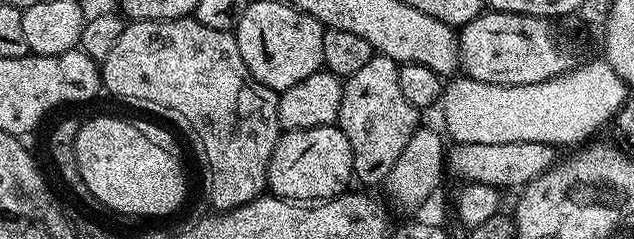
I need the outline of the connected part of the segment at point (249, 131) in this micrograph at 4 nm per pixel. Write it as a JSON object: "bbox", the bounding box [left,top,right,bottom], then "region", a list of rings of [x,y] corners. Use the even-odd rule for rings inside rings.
{"bbox":[99,17,282,212],"region":[[[195,17],[187,19],[175,19],[174,21],[142,21],[141,23],[132,21],[125,26],[122,37],[106,53],[106,57],[99,64],[100,82],[105,92],[109,91],[116,99],[121,99],[128,107],[137,107],[140,111],[149,111],[152,115],[157,115],[160,119],[169,119],[186,138],[192,142],[192,147],[196,150],[196,155],[200,158],[200,163],[204,166],[204,179],[208,182],[208,199],[213,203],[217,212],[233,211],[235,207],[246,205],[250,201],[261,198],[265,194],[268,186],[268,162],[276,148],[276,142],[280,139],[282,128],[278,121],[278,101],[279,94],[271,91],[266,85],[254,78],[250,69],[246,69],[246,61],[242,61],[242,53],[238,53],[238,41],[232,31],[219,31],[210,29],[199,23]]]}

